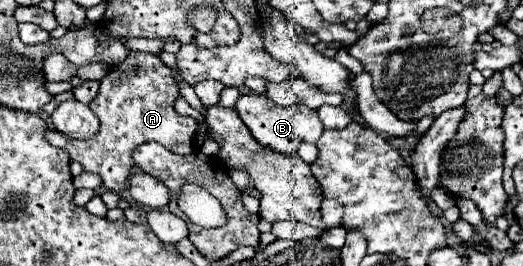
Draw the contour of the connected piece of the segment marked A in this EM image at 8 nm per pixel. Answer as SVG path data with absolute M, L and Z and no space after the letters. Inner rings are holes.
M138 52L130 54L122 64L114 66L102 80L100 92L90 102L90 110L100 118L100 132L90 140L72 140L56 130L48 130L46 138L56 148L70 154L70 160L80 162L86 172L94 172L102 178L102 186L112 192L122 192L135 166L132 152L142 142L154 140L174 154L192 154L194 136L198 132L198 122L190 116L180 116L174 110L174 102L180 96L178 84L172 70L156 54Z

